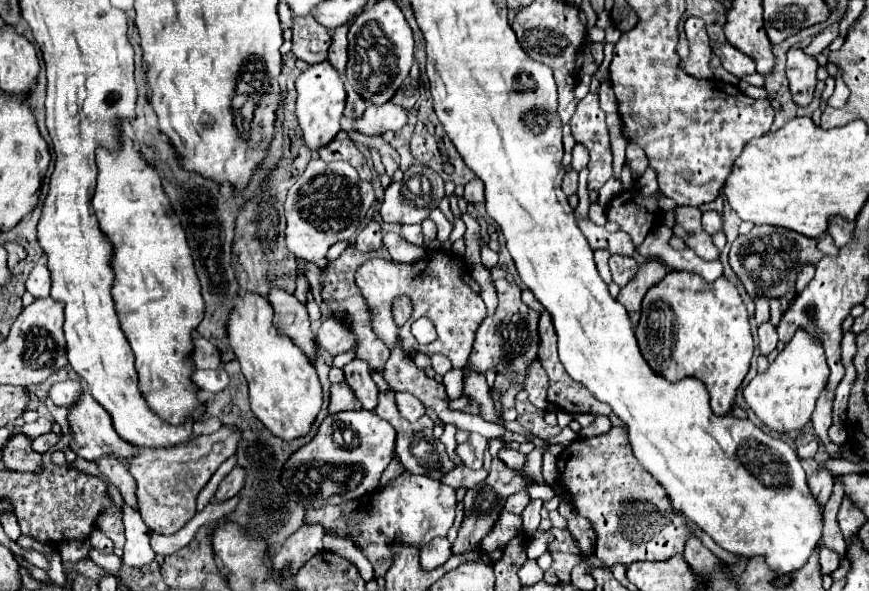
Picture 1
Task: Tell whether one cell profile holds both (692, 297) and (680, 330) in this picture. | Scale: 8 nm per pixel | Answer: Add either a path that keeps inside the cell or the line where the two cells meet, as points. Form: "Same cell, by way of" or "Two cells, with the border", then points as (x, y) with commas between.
Same cell, by way of (691, 316)

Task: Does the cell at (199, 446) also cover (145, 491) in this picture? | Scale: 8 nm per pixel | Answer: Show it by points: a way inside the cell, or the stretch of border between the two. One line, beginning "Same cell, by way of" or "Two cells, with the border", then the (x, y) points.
Same cell, by way of (164, 461)

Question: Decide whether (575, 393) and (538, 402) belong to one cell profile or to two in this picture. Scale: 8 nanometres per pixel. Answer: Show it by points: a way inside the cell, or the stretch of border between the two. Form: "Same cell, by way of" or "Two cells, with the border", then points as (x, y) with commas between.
Two cells, with the border (538, 358), (538, 361), (540, 361), (542, 367), (544, 367), (546, 373), (548, 374), (549, 387), (547, 392), (547, 400), (549, 404)

